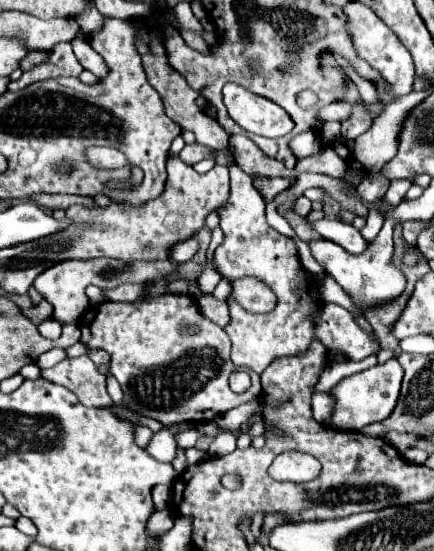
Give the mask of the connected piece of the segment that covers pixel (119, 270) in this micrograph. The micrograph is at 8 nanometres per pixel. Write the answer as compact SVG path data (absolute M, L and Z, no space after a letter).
M66 259L64 263L56 263L52 267L48 267L48 271L40 273L38 279L34 281L34 287L42 293L42 297L46 301L52 303L54 307L54 313L56 313L56 319L66 325L66 323L76 323L82 313L86 313L88 309L88 297L84 293L84 289L88 285L96 285L96 287L116 287L116 283L144 283L148 279L152 279L152 275L170 275L172 271L178 271L182 275L182 279L186 279L190 283L188 287L188 293L192 297L200 297L200 291L196 287L196 281L198 281L198 275L202 273L202 267L196 265L196 263L186 263L186 265L172 265L170 261L168 263L134 263L132 267L124 267L122 263L116 263L116 259Z

